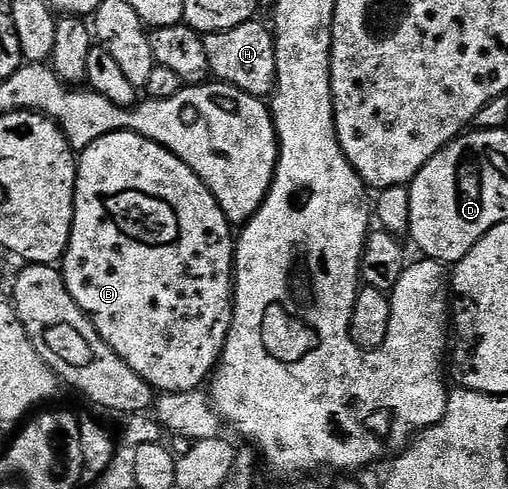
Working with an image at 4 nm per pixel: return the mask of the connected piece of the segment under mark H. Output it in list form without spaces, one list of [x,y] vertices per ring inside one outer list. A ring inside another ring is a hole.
[[[244,22],[218,34],[206,34],[204,39],[212,77],[218,82],[226,82],[251,96],[265,100],[272,95],[273,87],[277,84],[277,69],[270,27],[260,26],[259,22]]]

